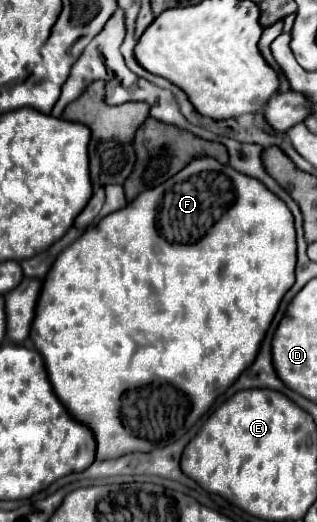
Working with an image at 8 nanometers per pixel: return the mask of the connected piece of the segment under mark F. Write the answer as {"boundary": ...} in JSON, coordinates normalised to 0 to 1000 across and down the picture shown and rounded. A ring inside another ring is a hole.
{"boundary":[[[662,301],[612,305],[593,320],[580,320],[562,335],[549,335],[505,358],[448,366],[391,400],[334,412],[309,431],[278,435],[227,469],[215,469],[177,492],[164,515],[132,538],[114,603],[95,626],[95,649],[139,684],[151,726],[170,741],[170,753],[189,757],[183,764],[202,772],[202,780],[215,780],[227,803],[271,810],[271,818],[303,837],[303,879],[360,879],[423,864],[467,868],[486,856],[517,856],[562,845],[669,780],[681,761],[700,757],[808,688],[814,665],[852,626],[852,615],[864,611],[896,561],[927,542],[927,511],[934,446],[927,420],[902,389],[858,374],[858,366],[845,366],[820,347],[782,335],[757,335],[751,328],[732,328],[732,320],[700,316]],[[461,669],[479,669],[486,680],[454,680],[448,672]]]}

